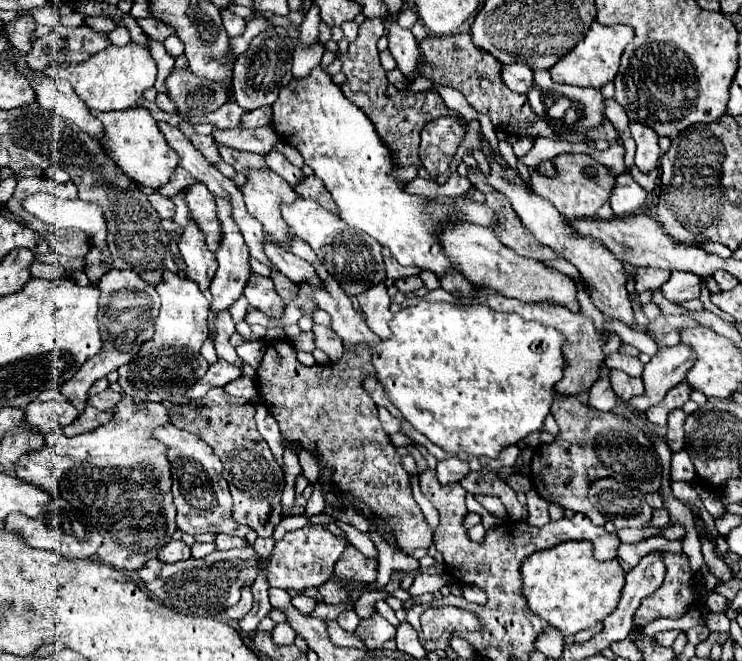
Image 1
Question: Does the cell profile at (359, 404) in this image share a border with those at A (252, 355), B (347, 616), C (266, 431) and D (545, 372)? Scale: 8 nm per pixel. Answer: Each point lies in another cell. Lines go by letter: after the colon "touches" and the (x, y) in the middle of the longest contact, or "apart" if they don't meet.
A: touches (262, 356)
B: apart
C: touches (278, 422)
D: touches (371, 361)

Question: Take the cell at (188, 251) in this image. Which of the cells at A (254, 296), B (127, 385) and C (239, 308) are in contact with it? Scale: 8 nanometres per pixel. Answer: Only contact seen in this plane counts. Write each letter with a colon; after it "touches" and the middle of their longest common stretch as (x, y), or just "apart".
A: apart
B: touches (194, 282)
C: apart

